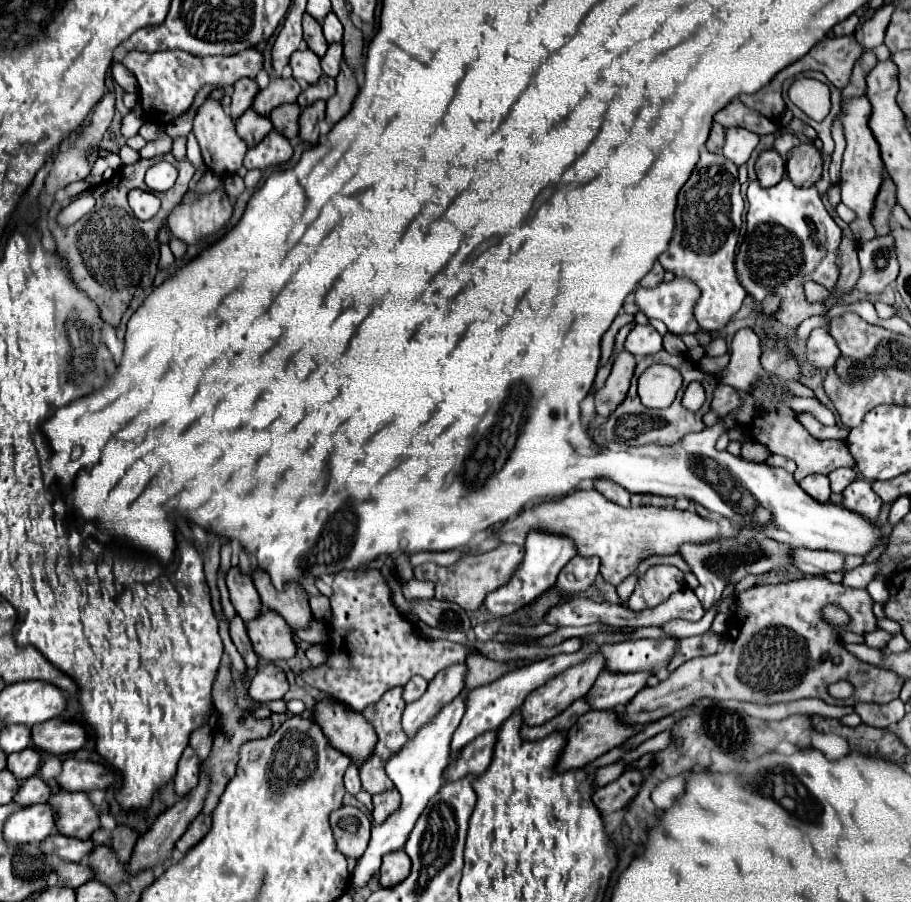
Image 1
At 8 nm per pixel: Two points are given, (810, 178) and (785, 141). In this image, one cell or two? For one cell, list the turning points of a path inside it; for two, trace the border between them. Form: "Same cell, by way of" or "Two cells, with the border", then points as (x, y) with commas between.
Two cells, with the border (785, 158), (786, 155), (792, 149), (794, 149), (795, 146), (798, 146), (801, 143)

